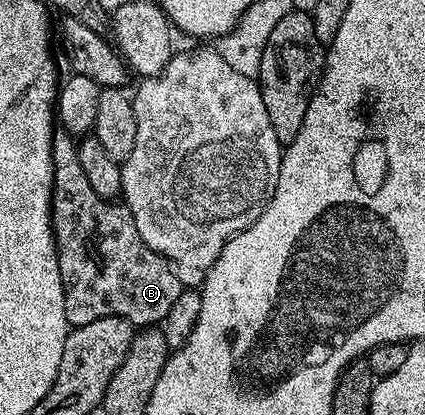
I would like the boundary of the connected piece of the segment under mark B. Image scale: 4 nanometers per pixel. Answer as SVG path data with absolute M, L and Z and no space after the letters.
M57 132L53 135L53 173L55 175L53 180L53 239L57 244L59 270L65 285L65 311L69 325L70 327L82 326L83 324L91 324L91 320L99 320L103 316L119 316L127 319L137 328L156 327L158 324L164 323L165 317L168 316L176 300L179 299L183 289L179 276L173 270L171 262L167 261L159 252L147 248L147 244L143 244L143 236L139 236L139 228L135 228L135 220L129 209L120 201L99 196L99 192L95 192L95 188L91 188L87 176L83 176L83 164L79 164L77 145L78 143L64 132Z

